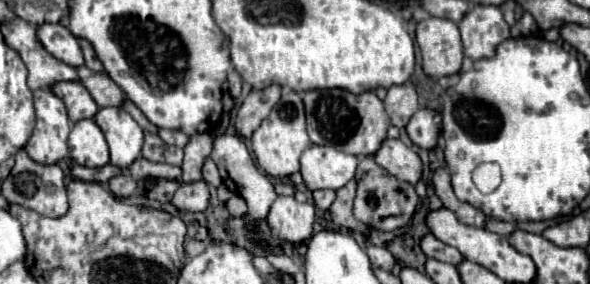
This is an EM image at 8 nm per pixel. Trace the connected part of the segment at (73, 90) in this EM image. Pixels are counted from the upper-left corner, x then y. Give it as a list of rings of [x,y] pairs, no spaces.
[[[58,81],[50,87],[50,91],[66,103],[68,117],[72,123],[86,117],[94,117],[94,113],[98,111],[98,105],[94,103],[94,99],[78,81]]]

